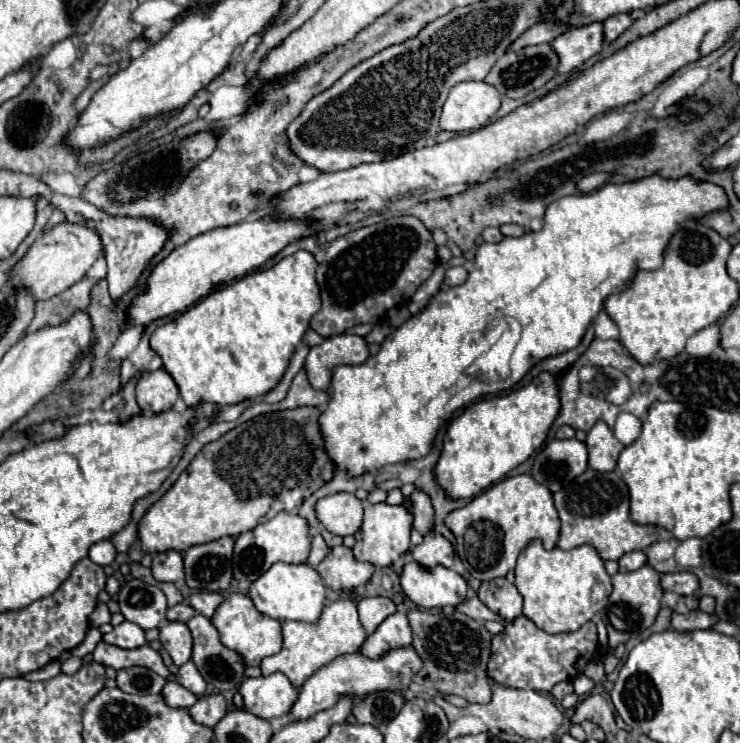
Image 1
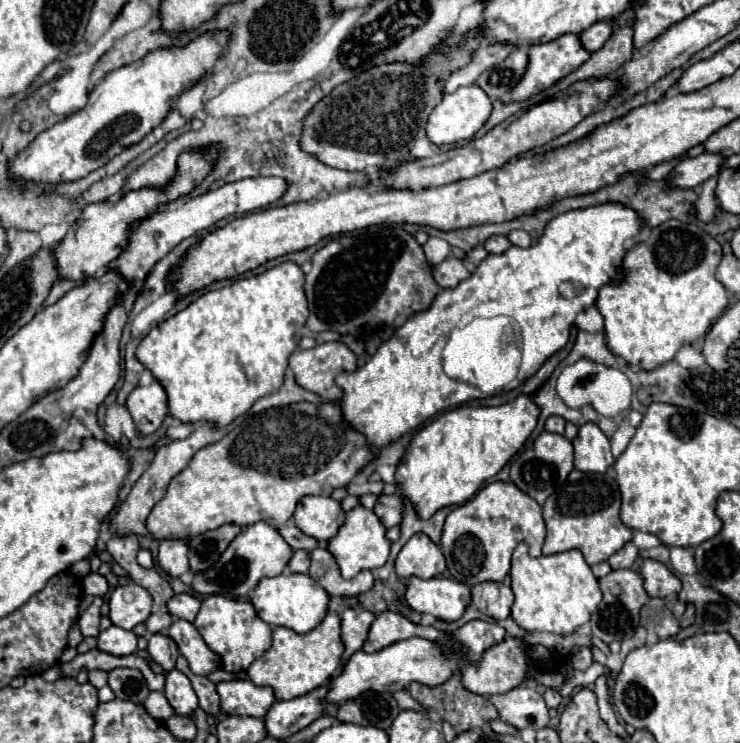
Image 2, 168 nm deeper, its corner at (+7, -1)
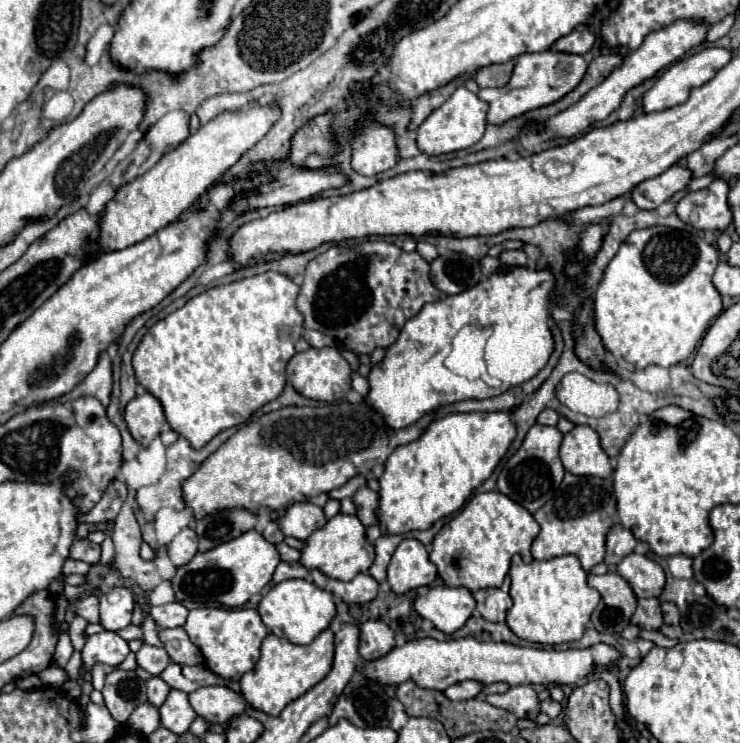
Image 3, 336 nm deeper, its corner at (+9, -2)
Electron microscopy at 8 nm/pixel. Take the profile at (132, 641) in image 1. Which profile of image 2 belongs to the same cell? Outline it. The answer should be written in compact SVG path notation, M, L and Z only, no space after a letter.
M111 625L101 631L97 637L97 649L115 657L125 657L137 651L137 635L133 631L125 631L121 627Z

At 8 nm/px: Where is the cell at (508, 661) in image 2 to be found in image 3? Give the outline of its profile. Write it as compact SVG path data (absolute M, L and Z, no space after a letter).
M465 680L465 682L459 682L457 686L449 686L445 690L445 696L451 700L471 700L471 698L477 698L477 694L481 694L481 688L483 688L481 682Z

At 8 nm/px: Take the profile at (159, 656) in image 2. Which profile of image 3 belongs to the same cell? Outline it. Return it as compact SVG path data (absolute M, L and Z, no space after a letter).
M143 644L141 650L137 652L137 664L153 676L159 676L169 662L171 662L169 654L163 648L157 648L151 644Z

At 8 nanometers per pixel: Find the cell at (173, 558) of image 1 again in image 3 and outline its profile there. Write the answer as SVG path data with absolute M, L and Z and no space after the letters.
M183 528L167 546L167 554L171 562L179 568L191 562L191 558L197 554L197 534L193 528Z

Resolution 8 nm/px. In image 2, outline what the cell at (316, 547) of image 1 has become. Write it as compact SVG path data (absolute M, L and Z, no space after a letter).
M295 551L289 561L291 573L307 573L309 569L309 553L307 551Z

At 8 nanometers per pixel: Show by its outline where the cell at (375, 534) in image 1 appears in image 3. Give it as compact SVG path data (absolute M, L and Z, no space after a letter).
M337 514L333 516L325 528L315 530L307 542L305 548L301 550L301 560L299 560L305 568L319 568L323 570L329 578L341 580L341 582L349 582L353 580L357 574L367 572L371 568L371 564L375 562L375 548L373 544L367 542L365 536L365 526L361 524L361 520L357 516L349 516L349 514Z

